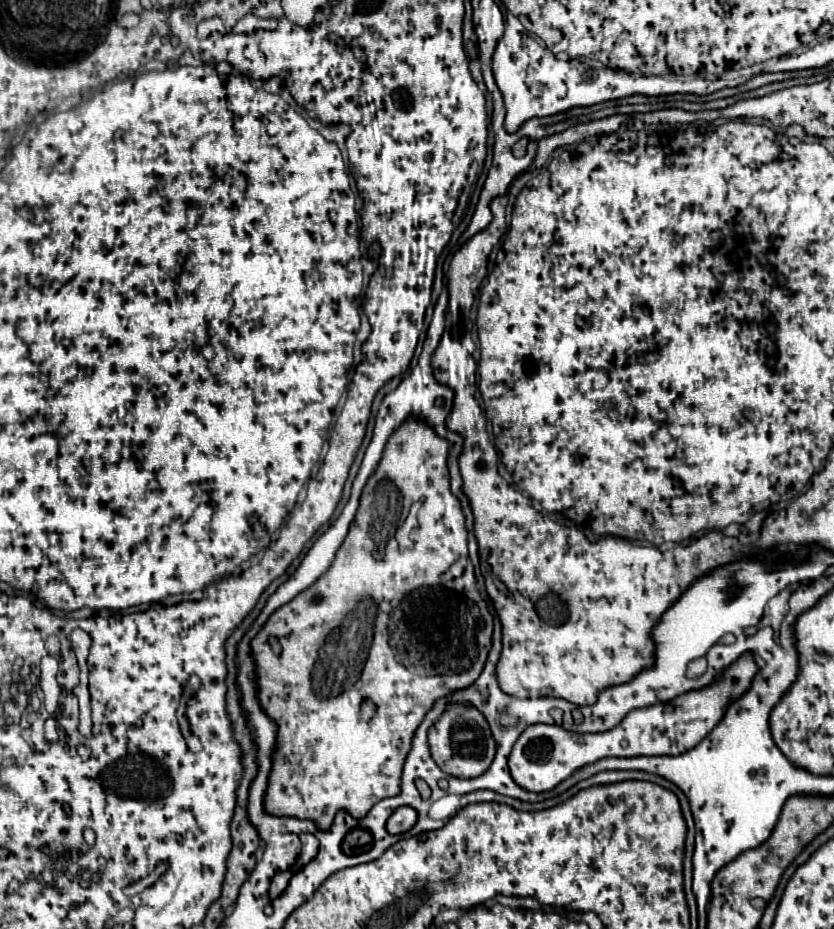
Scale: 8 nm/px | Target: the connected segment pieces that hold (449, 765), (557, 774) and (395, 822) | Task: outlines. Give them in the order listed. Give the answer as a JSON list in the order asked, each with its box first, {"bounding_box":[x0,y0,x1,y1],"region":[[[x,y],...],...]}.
[{"bounding_box":[428,704,496,778],"region":[[[448,704],[442,716],[428,730],[428,746],[434,762],[448,774],[458,778],[476,778],[488,770],[496,742],[484,714],[472,704]]]},{"bounding_box":[508,692,724,792],"region":[[[690,692],[676,696],[670,702],[632,710],[616,728],[598,734],[568,732],[556,724],[532,724],[516,740],[508,758],[514,782],[532,792],[552,790],[578,768],[606,756],[678,756],[694,748],[724,716],[724,704],[696,704]]]},{"bounding_box":[386,806,418,834],"region":[[[400,806],[390,818],[388,818],[388,824],[386,824],[386,830],[390,834],[404,834],[408,832],[418,820],[418,812],[412,808],[412,806]]]}]

